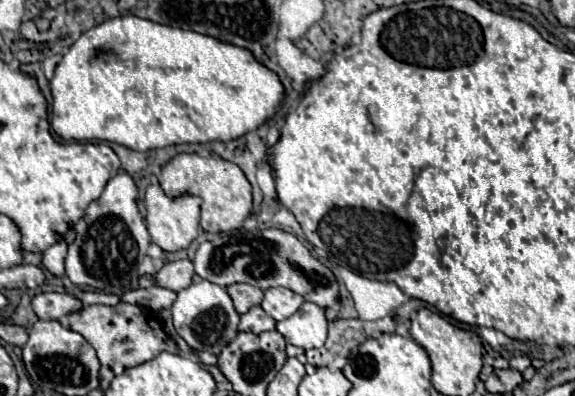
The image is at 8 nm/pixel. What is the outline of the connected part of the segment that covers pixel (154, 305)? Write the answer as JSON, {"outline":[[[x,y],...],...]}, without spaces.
{"outline":[[[152,285],[148,289],[128,289],[120,295],[120,301],[126,301],[126,303],[132,303],[132,305],[140,305],[148,311],[160,311],[160,309],[170,309],[172,307],[172,301],[176,299],[176,293],[174,291],[168,291],[168,289],[160,289],[158,285]]]}

